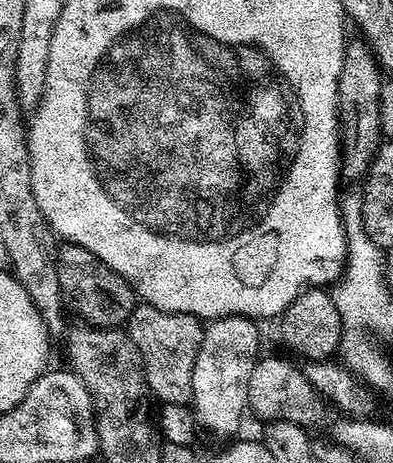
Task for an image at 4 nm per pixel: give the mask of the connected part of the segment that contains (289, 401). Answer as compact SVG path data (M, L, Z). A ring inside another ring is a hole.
M259 357L256 373L248 379L248 386L249 409L266 422L291 422L294 426L302 426L298 428L310 428L306 426L316 425L328 411L327 403L306 379L305 369L301 365L293 366L286 358Z

